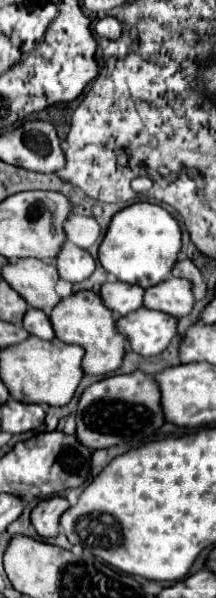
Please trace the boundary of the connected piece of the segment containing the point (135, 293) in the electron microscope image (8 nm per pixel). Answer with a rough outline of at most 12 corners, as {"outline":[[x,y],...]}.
{"outline":[[105,282],[99,296],[113,314],[143,306],[143,288]]}

